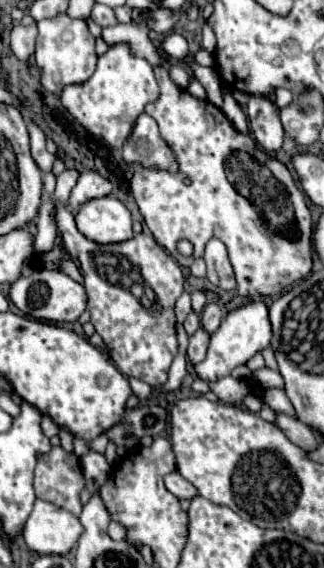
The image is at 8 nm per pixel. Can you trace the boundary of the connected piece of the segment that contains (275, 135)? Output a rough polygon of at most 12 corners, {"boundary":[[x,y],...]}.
{"boundary":[[262,95],[248,99],[248,129],[262,149],[284,143],[278,107]]}

